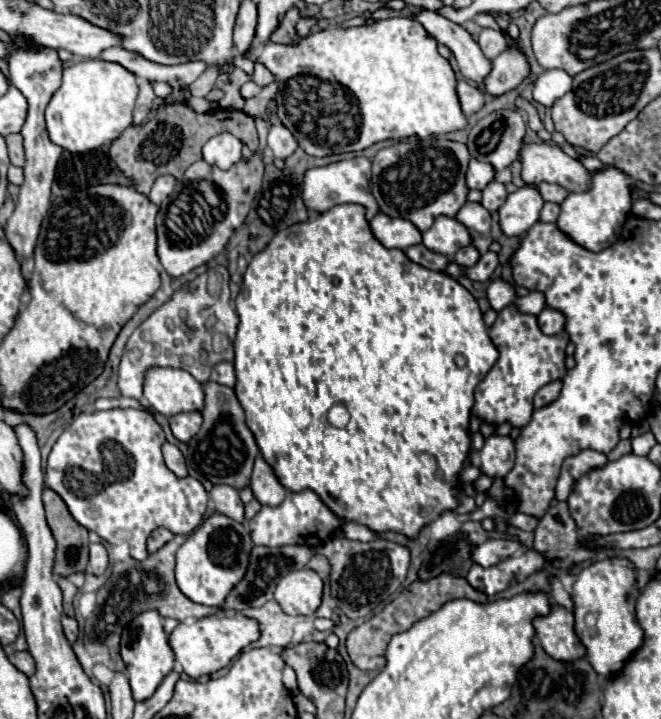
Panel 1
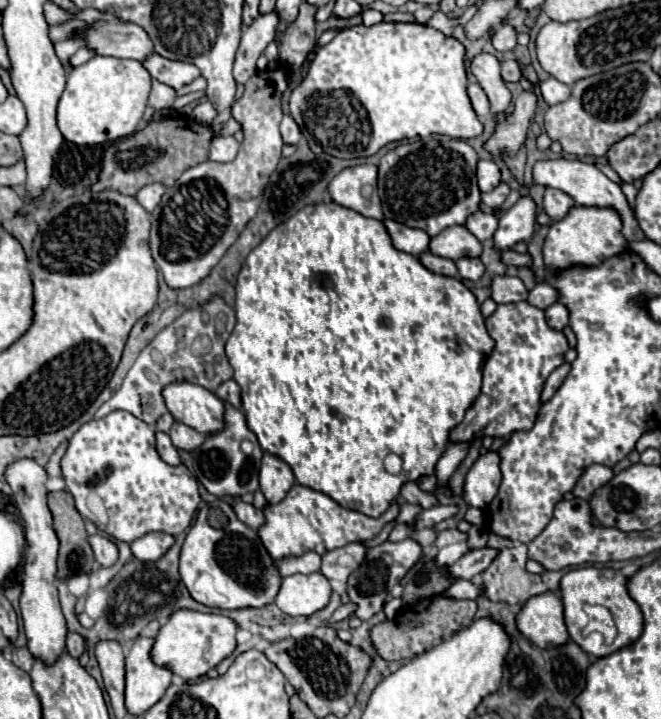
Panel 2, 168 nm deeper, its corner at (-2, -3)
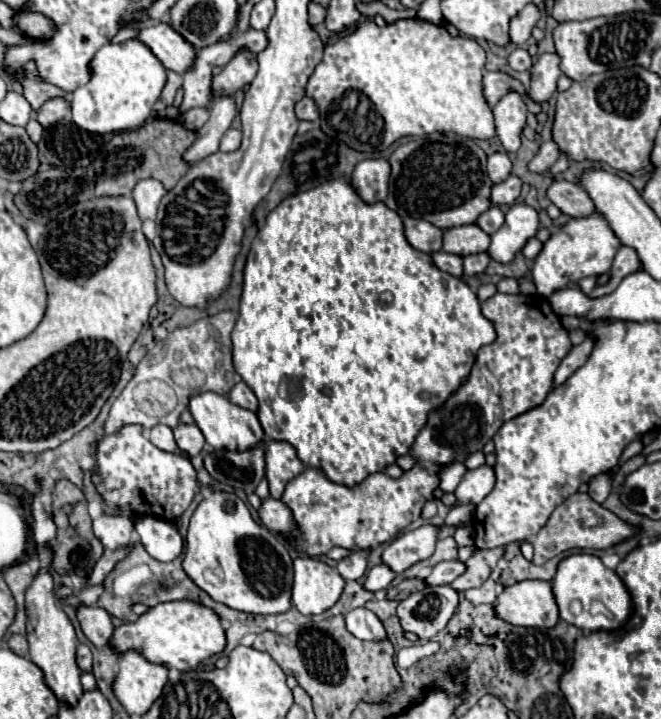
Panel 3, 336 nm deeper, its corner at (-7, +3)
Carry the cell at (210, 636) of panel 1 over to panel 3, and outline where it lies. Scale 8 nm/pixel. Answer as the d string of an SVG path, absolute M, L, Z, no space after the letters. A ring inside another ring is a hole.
M173 601L149 607L137 621L125 621L115 627L109 641L115 653L137 651L147 661L165 665L177 671L189 671L201 661L217 655L225 649L225 629L219 623L219 615L193 601Z

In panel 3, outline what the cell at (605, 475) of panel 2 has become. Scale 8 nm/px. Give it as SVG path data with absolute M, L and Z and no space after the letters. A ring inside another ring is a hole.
M607 473L597 475L597 477L593 477L593 479L589 481L589 495L591 495L591 499L597 501L597 503L603 503L603 501L609 497L611 491L613 491L613 489L611 489L611 477L609 477Z

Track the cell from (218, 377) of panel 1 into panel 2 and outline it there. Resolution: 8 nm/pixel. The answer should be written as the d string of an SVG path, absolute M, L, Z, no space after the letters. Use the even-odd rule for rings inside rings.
M228 379L226 383L222 383L222 385L218 387L216 395L218 395L222 401L234 405L236 409L242 409L242 403L240 403L240 387L238 387L238 383L236 383L234 379Z

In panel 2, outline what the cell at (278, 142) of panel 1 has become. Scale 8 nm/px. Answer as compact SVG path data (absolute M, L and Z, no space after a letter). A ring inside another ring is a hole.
M284 115L282 123L280 123L280 133L282 133L282 139L286 145L298 145L298 141L302 137L298 125L294 123L294 119L290 115Z

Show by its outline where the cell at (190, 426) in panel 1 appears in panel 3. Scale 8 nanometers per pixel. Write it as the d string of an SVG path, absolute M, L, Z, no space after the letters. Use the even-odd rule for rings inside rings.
M181 423L181 425L173 431L173 435L175 435L177 447L179 447L183 453L187 453L189 457L195 457L195 455L201 453L201 449L205 447L205 437L203 437L203 433L199 431L197 425L185 425L185 423Z

